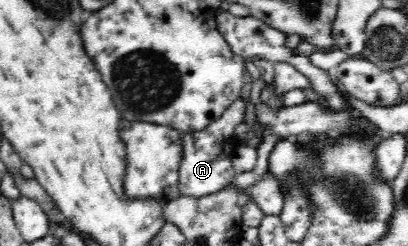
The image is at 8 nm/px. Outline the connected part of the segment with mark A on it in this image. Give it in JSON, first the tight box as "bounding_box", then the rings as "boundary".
{"bounding_box":[178,97,246,198],"boundary":[[[240,97],[207,128],[196,133],[183,134],[184,156],[180,160],[178,176],[178,188],[182,195],[199,198],[231,186],[230,182],[237,172],[234,170],[229,148],[233,145],[236,126],[244,122],[245,108],[246,101]]]}

